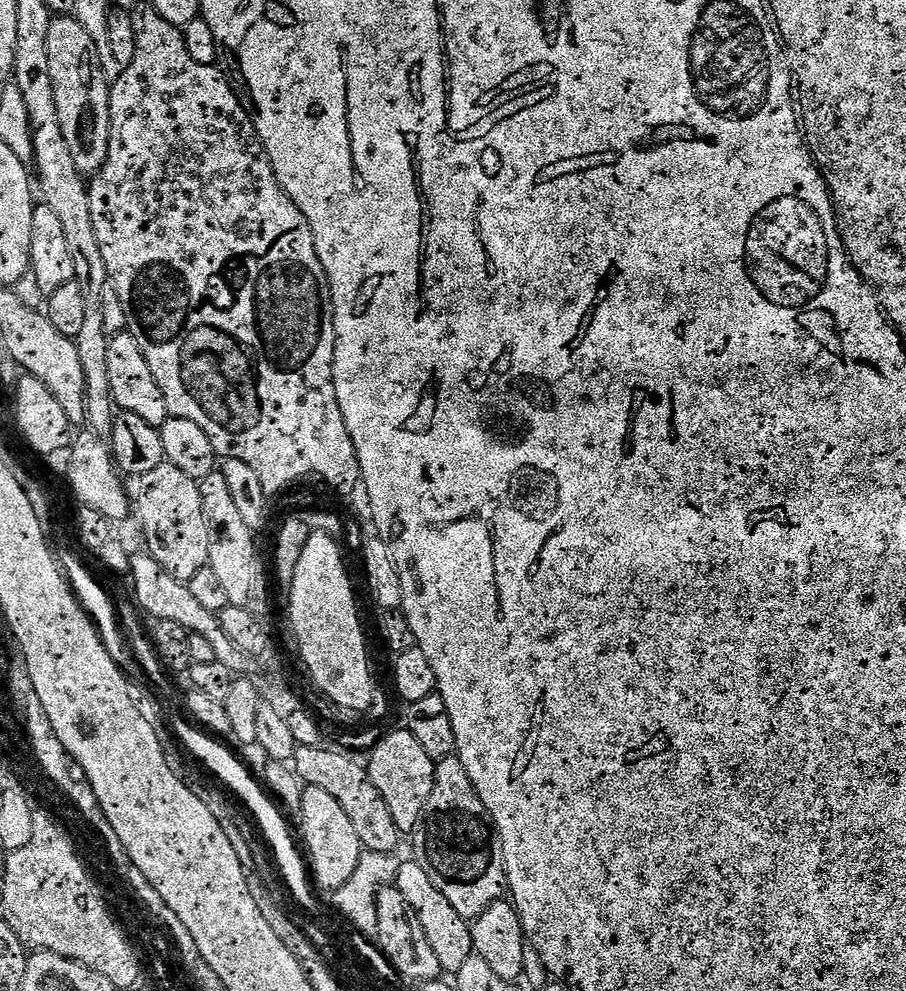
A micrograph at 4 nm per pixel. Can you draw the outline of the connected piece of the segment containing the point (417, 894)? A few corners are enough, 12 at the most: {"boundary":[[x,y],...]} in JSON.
{"boundary":[[401,863],[406,898],[441,969],[474,954],[472,924],[423,863]]}

